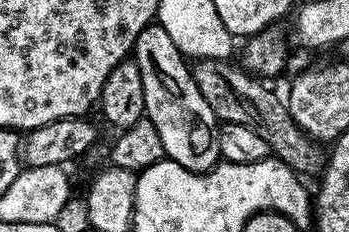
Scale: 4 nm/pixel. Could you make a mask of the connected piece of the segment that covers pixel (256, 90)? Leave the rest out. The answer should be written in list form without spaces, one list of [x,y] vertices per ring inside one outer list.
[[[201,58],[191,68],[195,86],[199,86],[199,94],[207,98],[207,106],[215,110],[218,121],[230,124],[243,124],[247,121],[249,127],[259,134],[259,138],[267,142],[270,153],[298,174],[316,177],[324,172],[327,163],[326,149],[321,149],[324,147],[318,141],[312,140],[297,125],[295,118],[291,118],[288,103],[282,97],[280,100],[271,89],[264,88],[261,85],[264,83],[244,67],[236,68],[235,65],[228,64],[229,62],[225,58],[219,60]]]

